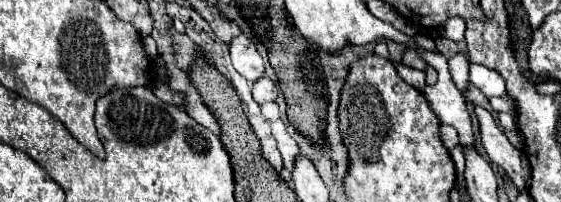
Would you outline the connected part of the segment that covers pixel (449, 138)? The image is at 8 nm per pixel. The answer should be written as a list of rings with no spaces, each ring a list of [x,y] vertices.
[[[442,124],[442,126],[440,126],[440,138],[442,138],[444,146],[448,148],[448,152],[458,146],[458,132],[456,132],[452,126]]]

